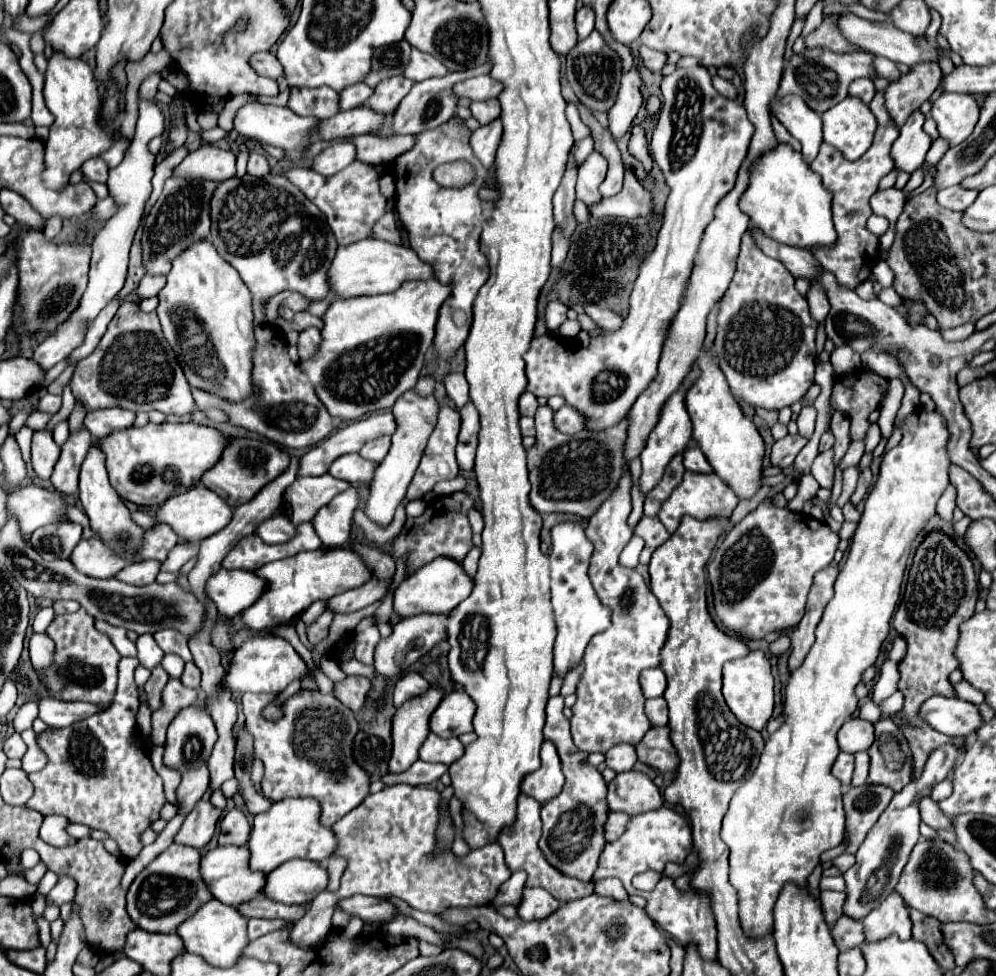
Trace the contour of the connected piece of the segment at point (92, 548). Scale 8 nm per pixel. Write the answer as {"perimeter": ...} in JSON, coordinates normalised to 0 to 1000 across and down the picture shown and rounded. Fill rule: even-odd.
{"perimeter":[[[96,551],[82,553],[68,574],[76,580],[76,584],[92,592],[112,592],[118,584],[122,584],[129,578],[120,574],[116,568],[112,568],[112,564]]]}

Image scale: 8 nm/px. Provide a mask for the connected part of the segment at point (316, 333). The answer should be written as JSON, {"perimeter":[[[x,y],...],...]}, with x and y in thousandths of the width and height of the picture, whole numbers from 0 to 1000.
{"perimeter":[[[309,336],[301,342],[299,346],[299,363],[301,363],[301,369],[309,369],[317,363],[317,359],[321,357],[321,350],[323,350],[323,342],[319,336]]]}

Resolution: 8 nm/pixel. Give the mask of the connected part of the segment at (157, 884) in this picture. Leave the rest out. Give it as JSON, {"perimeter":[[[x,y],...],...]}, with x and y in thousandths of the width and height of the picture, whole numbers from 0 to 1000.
{"perimeter":[[[173,865],[157,877],[133,904],[127,916],[127,932],[139,951],[149,955],[175,955],[181,945],[207,926],[213,916],[201,900],[201,873],[191,867]]]}

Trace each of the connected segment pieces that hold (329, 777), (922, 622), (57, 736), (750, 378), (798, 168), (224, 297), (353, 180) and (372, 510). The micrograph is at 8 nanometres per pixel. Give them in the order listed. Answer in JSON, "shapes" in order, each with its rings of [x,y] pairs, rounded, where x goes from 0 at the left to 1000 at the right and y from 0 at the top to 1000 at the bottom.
{"shapes":[[[[303,707],[299,711],[295,711],[293,715],[289,715],[289,719],[285,721],[285,736],[279,738],[279,740],[269,740],[263,736],[263,730],[261,727],[266,725],[266,720],[272,719],[272,714],[278,714],[279,711],[266,710],[259,713],[259,711],[243,711],[243,730],[245,730],[245,748],[249,748],[249,752],[253,752],[255,756],[255,777],[261,777],[265,781],[265,797],[263,797],[263,814],[273,820],[273,822],[279,822],[279,820],[285,820],[285,818],[317,818],[321,822],[321,828],[323,828],[323,836],[321,836],[321,844],[325,846],[333,846],[337,840],[341,840],[345,834],[349,834],[351,830],[355,830],[371,811],[371,799],[369,799],[369,791],[363,787],[363,785],[357,785],[357,779],[353,777],[353,760],[355,760],[355,754],[359,750],[359,740],[355,736],[355,730],[349,727],[347,723],[343,723],[335,713],[325,713],[321,711],[319,707]]],[[[936,543],[930,547],[926,557],[920,561],[916,580],[912,584],[912,596],[908,613],[898,629],[898,643],[910,654],[912,668],[904,678],[904,699],[902,705],[908,709],[908,725],[897,735],[904,744],[908,754],[914,760],[914,768],[918,773],[918,795],[924,793],[932,773],[950,762],[968,762],[968,756],[952,756],[932,742],[928,742],[922,734],[922,725],[928,717],[938,711],[956,713],[954,691],[962,684],[962,674],[958,672],[958,664],[964,652],[964,639],[978,629],[978,621],[982,615],[982,592],[978,586],[978,578],[974,570],[958,555],[958,551],[946,543]]],[[[122,674],[118,682],[118,707],[112,721],[68,746],[48,744],[36,752],[36,762],[48,775],[44,789],[30,793],[34,803],[34,816],[28,826],[40,834],[60,834],[70,842],[86,844],[90,848],[106,852],[133,881],[145,869],[141,855],[149,850],[167,824],[163,811],[163,797],[157,793],[149,766],[141,766],[135,760],[137,732],[139,732],[139,707],[135,699],[135,686],[139,674]]],[[[749,238],[745,242],[745,254],[741,260],[741,277],[721,309],[721,355],[717,361],[721,375],[727,381],[733,400],[739,408],[747,408],[759,418],[779,418],[793,416],[803,410],[809,400],[817,393],[817,348],[819,348],[819,328],[811,320],[809,305],[797,295],[797,283],[787,275],[783,266],[769,262]]],[[[779,148],[775,154],[763,158],[755,168],[753,168],[753,182],[751,182],[751,193],[743,201],[743,213],[753,221],[753,227],[761,232],[769,242],[801,252],[801,254],[811,254],[811,252],[833,252],[839,248],[839,236],[835,230],[835,217],[833,217],[833,207],[835,199],[825,191],[825,184],[813,174],[809,166],[805,166],[803,156],[795,154],[791,148]]],[[[211,248],[191,252],[177,264],[169,281],[167,293],[161,297],[161,311],[157,316],[165,344],[169,346],[179,371],[193,398],[215,404],[227,412],[239,414],[255,404],[253,391],[253,359],[255,359],[255,332],[253,332],[253,303],[237,277],[225,268]]],[[[353,166],[347,174],[341,174],[335,180],[323,180],[311,170],[303,172],[287,172],[281,176],[281,180],[289,182],[297,193],[309,201],[313,209],[319,211],[319,215],[327,221],[327,227],[339,248],[339,252],[347,252],[353,248],[359,248],[363,244],[373,242],[373,232],[386,221],[388,217],[388,203],[382,197],[382,176],[378,176],[376,168],[367,166]]],[[[412,400],[398,410],[398,416],[394,418],[394,422],[398,424],[400,439],[398,439],[398,445],[394,445],[392,463],[388,465],[388,469],[382,473],[382,477],[376,484],[376,490],[371,494],[371,508],[369,508],[367,518],[365,518],[365,527],[373,535],[378,535],[380,539],[390,539],[398,527],[398,520],[406,512],[406,506],[412,498],[412,492],[420,480],[422,467],[428,459],[430,447],[436,441],[438,424],[440,424],[440,412],[436,406],[422,408]]]]}

